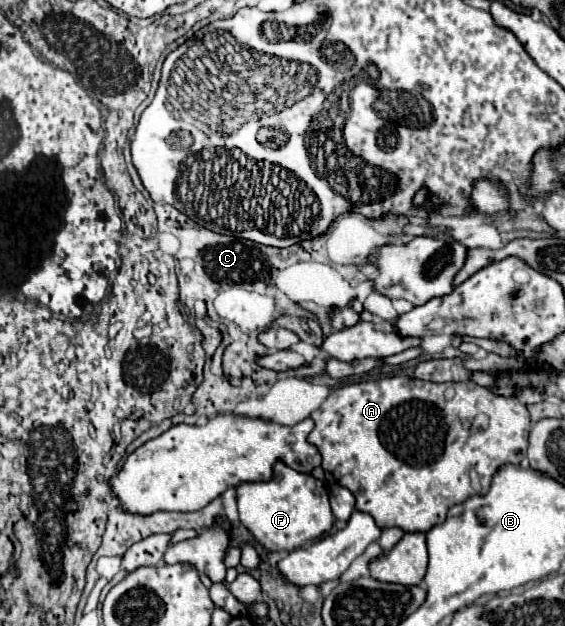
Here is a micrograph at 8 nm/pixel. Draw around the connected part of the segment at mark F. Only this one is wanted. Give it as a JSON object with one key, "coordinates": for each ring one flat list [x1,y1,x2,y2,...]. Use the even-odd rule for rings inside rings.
{"coordinates":[[283,462,275,464,269,482,245,482,237,488,239,520,267,552,291,552,331,530,335,518,329,488,311,474,301,474]]}

